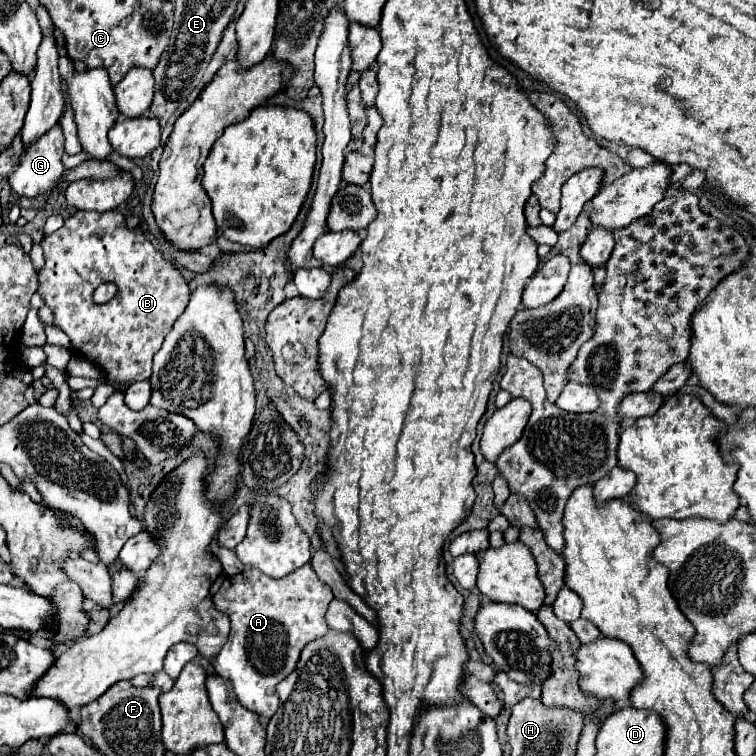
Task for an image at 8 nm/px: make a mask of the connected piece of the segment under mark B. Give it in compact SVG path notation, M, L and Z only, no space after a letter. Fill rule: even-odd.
M116 210L104 214L76 212L60 230L44 236L42 248L46 264L40 270L38 294L42 296L44 304L52 308L54 324L72 340L72 350L98 364L112 386L118 382L132 384L138 380L148 380L152 374L152 356L162 346L166 334L172 330L176 318L184 312L190 300L190 288L182 274L170 262L166 262L160 252L156 252L140 228L130 230L124 216ZM104 282L114 282L118 292L110 302L96 304L92 300L92 292Z

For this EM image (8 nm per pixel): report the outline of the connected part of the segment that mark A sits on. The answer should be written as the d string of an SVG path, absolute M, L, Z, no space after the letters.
M310 564L294 570L294 574L288 574L284 578L270 578L260 570L242 570L236 576L228 576L220 590L214 594L212 602L216 606L218 612L226 614L230 618L230 636L226 640L226 644L222 646L222 650L212 658L212 666L216 670L218 676L226 678L232 682L234 694L238 698L238 702L256 712L262 718L272 718L278 710L278 692L276 692L276 684L286 678L286 674L290 674L290 670L294 670L298 658L300 658L300 650L306 646L306 642L326 634L328 624L324 620L326 608L332 600L332 590L330 586L326 586L326 582L322 582L314 568Z

